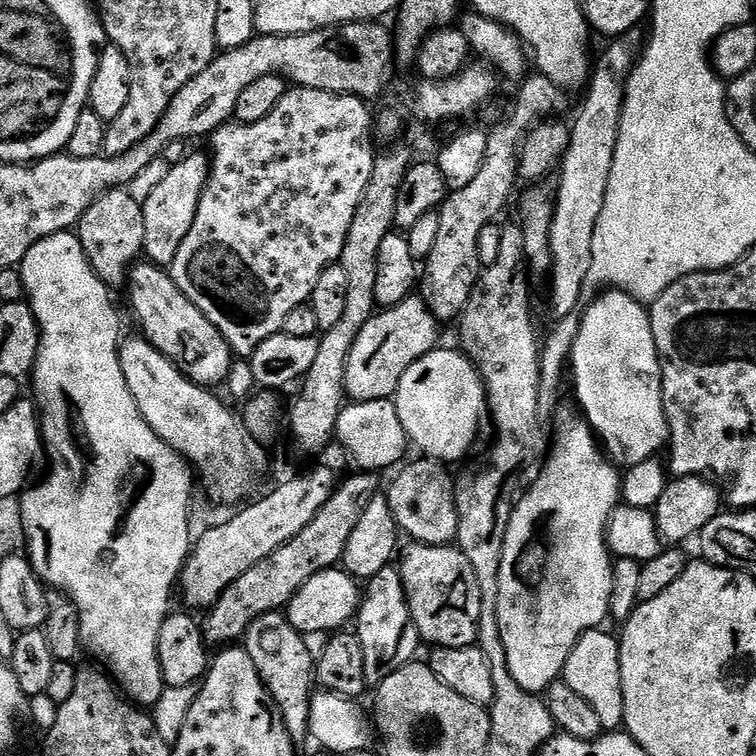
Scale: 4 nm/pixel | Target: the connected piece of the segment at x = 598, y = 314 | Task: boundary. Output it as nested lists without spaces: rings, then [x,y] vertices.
[[[619,290],[605,291],[587,308],[570,357],[576,400],[584,407],[583,419],[617,465],[646,462],[670,440],[664,410],[664,373],[660,371],[660,352],[654,342],[649,309]]]

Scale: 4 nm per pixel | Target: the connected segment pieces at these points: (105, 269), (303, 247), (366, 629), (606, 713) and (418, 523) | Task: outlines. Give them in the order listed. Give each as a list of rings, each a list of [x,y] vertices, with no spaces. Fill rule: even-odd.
[[[113,190],[99,196],[88,208],[78,225],[82,246],[92,261],[92,268],[105,284],[115,286],[129,279],[130,269],[141,259],[146,238],[144,206],[135,201],[128,190]]]
[[[292,86],[282,98],[282,102],[278,102],[276,109],[266,114],[262,122],[253,124],[229,122],[212,133],[208,185],[204,187],[194,226],[190,226],[190,234],[186,234],[182,246],[178,246],[178,254],[170,266],[170,275],[178,290],[182,290],[182,294],[186,294],[186,298],[190,298],[190,302],[194,302],[194,306],[198,306],[198,310],[202,310],[202,314],[206,314],[206,318],[210,318],[210,322],[218,326],[218,330],[226,338],[226,342],[237,357],[251,357],[252,351],[259,344],[281,331],[286,318],[290,318],[290,310],[311,301],[314,286],[318,286],[318,278],[322,278],[324,269],[341,259],[355,211],[358,210],[363,195],[366,194],[366,186],[370,186],[370,178],[374,174],[374,162],[378,155],[378,148],[372,145],[374,112],[372,116],[368,108],[371,107],[359,96],[343,96],[326,90]]]
[[[399,567],[378,570],[378,574],[366,581],[362,596],[354,628],[362,642],[362,654],[366,654],[366,678],[369,685],[375,686],[390,678],[394,670],[413,663],[417,659],[416,651],[422,648],[422,641],[418,626],[410,614]]]
[[[593,630],[584,633],[579,642],[570,650],[566,658],[566,666],[562,679],[570,690],[576,691],[581,698],[586,698],[590,706],[602,718],[602,726],[606,730],[616,730],[624,722],[624,703],[622,702],[622,666],[620,665],[620,642],[615,635]]]
[[[419,458],[410,464],[405,463],[398,471],[398,476],[386,490],[388,505],[395,516],[397,527],[412,536],[413,541],[428,545],[451,545],[458,537],[459,518],[456,498],[454,494],[455,481],[452,474],[448,474],[439,461],[430,458]]]

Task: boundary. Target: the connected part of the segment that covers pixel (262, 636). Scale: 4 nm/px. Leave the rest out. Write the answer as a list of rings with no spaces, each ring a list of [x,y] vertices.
[[[278,611],[259,616],[242,637],[242,647],[250,654],[262,682],[270,690],[294,742],[304,739],[307,741],[311,729],[314,660],[310,656],[310,650],[306,648],[304,635],[288,621],[283,611]]]

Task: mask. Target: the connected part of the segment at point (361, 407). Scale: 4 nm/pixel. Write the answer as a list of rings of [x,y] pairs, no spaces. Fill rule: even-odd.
[[[391,399],[345,403],[338,414],[335,439],[348,451],[348,456],[357,464],[357,469],[373,474],[383,473],[383,468],[395,469],[410,449],[402,418],[398,418],[398,410]]]

